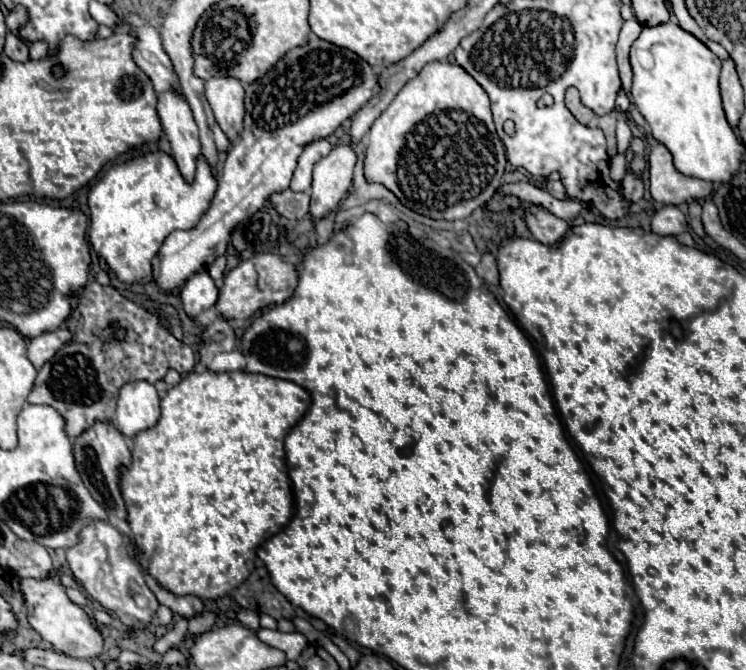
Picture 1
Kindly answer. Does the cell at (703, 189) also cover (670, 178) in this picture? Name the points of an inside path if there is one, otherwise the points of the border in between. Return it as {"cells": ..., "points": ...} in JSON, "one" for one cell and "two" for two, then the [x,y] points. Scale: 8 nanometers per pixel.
{"cells":"one","points":[[687,184]]}

